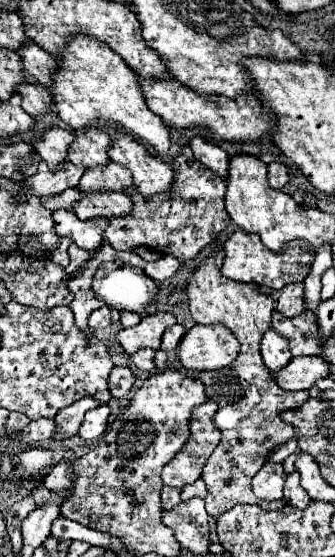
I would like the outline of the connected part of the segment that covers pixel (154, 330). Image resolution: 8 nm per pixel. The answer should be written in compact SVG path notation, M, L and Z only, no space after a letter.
M154 313L142 317L142 321L130 329L122 329L118 333L118 341L122 343L124 351L132 355L142 347L158 349L162 343L162 333L168 325L174 325L176 317L172 313Z

